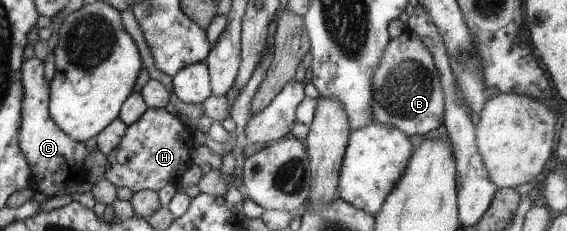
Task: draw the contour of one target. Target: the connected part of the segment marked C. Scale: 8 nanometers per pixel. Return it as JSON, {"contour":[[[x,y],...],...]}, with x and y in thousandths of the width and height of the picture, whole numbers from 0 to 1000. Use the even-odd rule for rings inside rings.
{"contour":[[[63,247],[49,251],[49,260],[41,264],[37,290],[41,355],[41,519],[34,554],[34,641],[35,658],[48,684],[49,710],[56,710],[56,771],[67,779],[67,788],[63,788],[63,814],[67,814],[65,831],[78,840],[85,857],[109,848],[111,840],[131,848],[131,827],[138,797],[143,801],[146,792],[141,771],[145,753],[145,693],[152,684],[155,658],[148,632],[148,610],[134,615],[134,606],[127,606],[123,589],[116,589],[88,511],[85,485],[86,359],[78,342],[74,294],[76,264],[67,260]]]}

